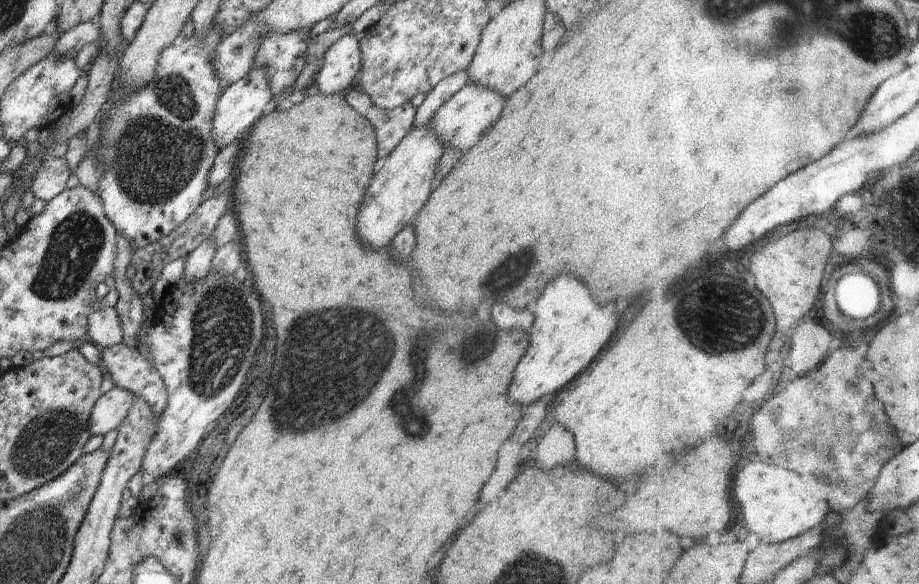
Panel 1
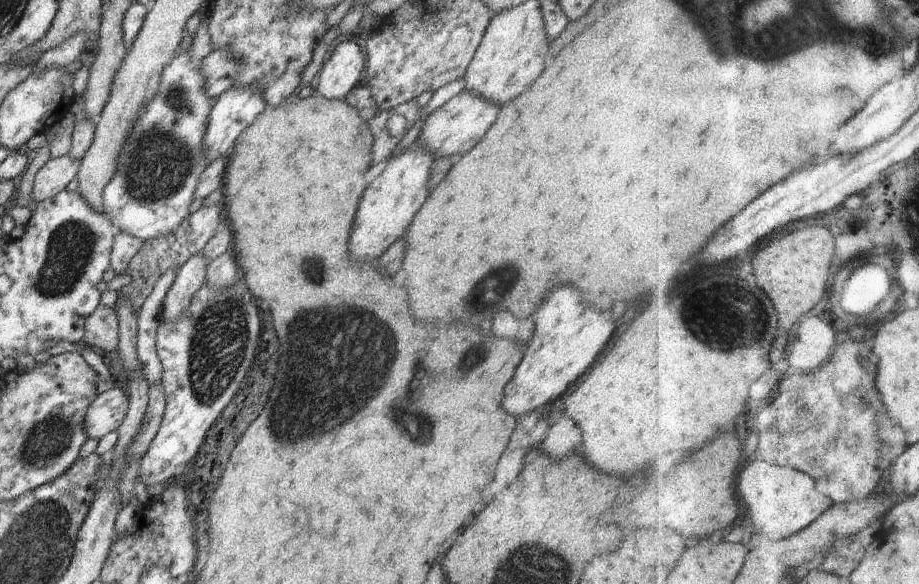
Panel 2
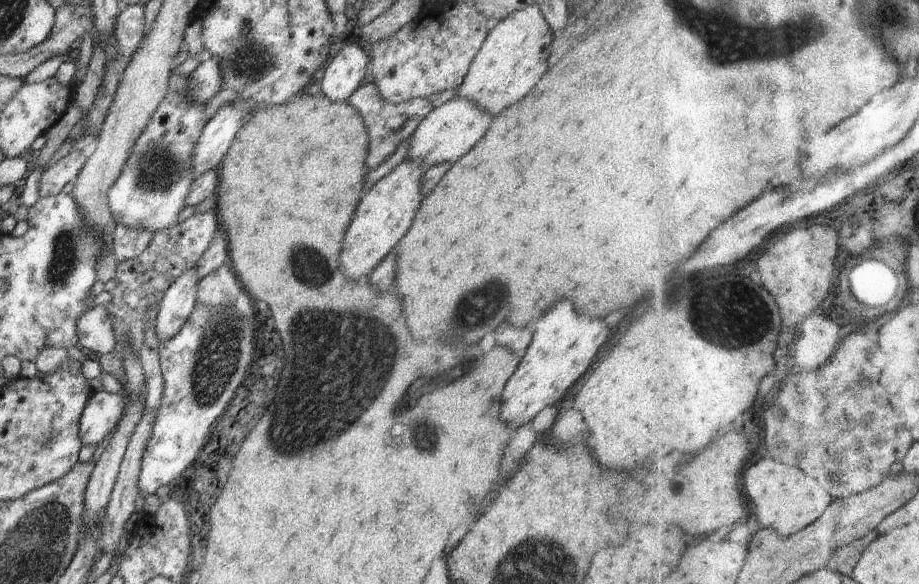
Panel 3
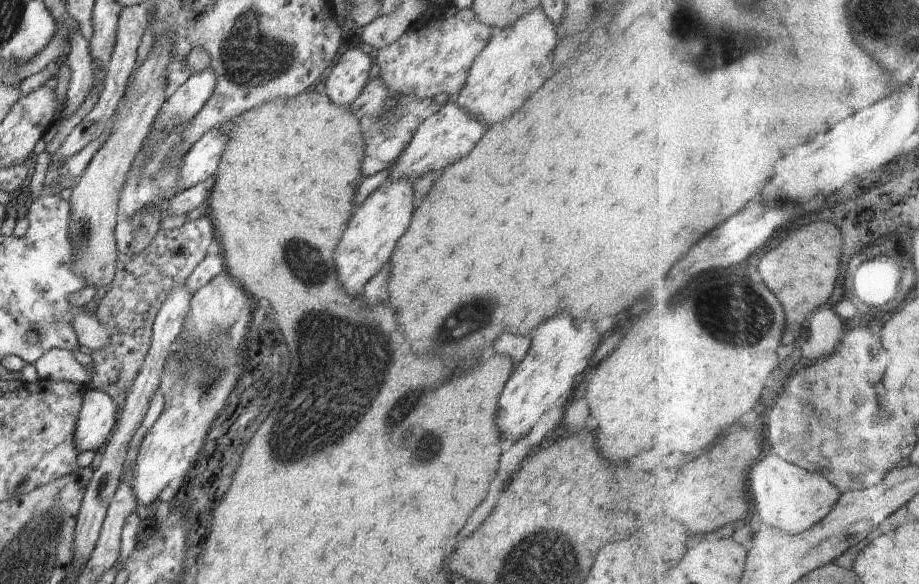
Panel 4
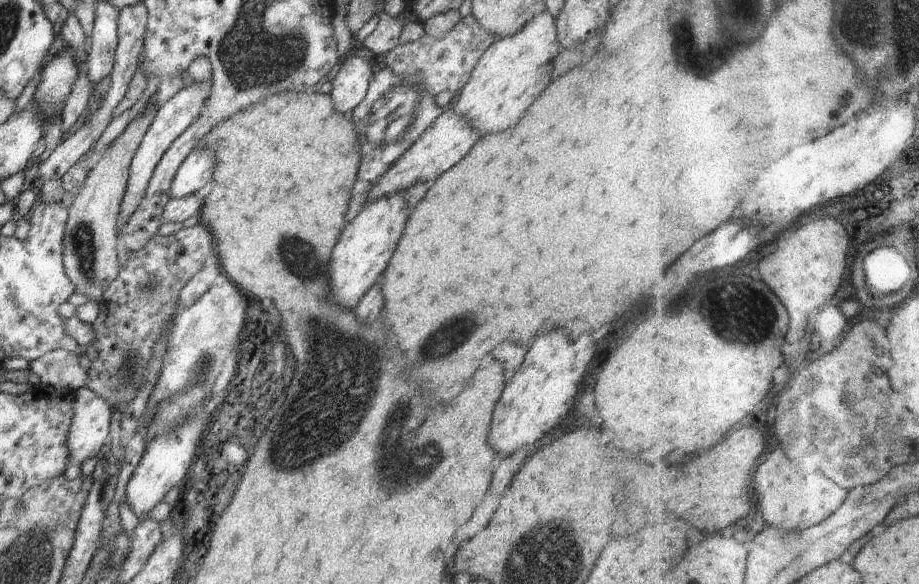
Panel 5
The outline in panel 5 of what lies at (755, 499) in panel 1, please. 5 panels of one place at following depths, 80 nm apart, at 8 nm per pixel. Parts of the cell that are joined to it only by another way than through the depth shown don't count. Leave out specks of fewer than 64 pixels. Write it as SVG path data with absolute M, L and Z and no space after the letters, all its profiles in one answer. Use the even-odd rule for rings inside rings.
M776 450L760 466L756 482L762 492L762 508L764 508L766 520L774 526L780 526L780 528L790 531L814 528L814 524L820 524L826 518L830 518L848 500L848 490L840 488L836 482L826 478L824 472L818 472L816 476L804 474L802 470L798 470L794 466L794 462L788 458L788 454L784 450Z

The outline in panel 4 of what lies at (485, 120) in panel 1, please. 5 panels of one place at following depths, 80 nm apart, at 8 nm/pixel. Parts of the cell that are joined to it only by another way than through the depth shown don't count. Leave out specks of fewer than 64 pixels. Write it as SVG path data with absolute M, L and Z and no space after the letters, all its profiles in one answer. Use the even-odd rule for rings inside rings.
M450 99L438 112L420 124L404 152L392 164L387 180L417 179L429 172L442 172L448 165L464 158L478 144L487 129L488 126L481 120Z

